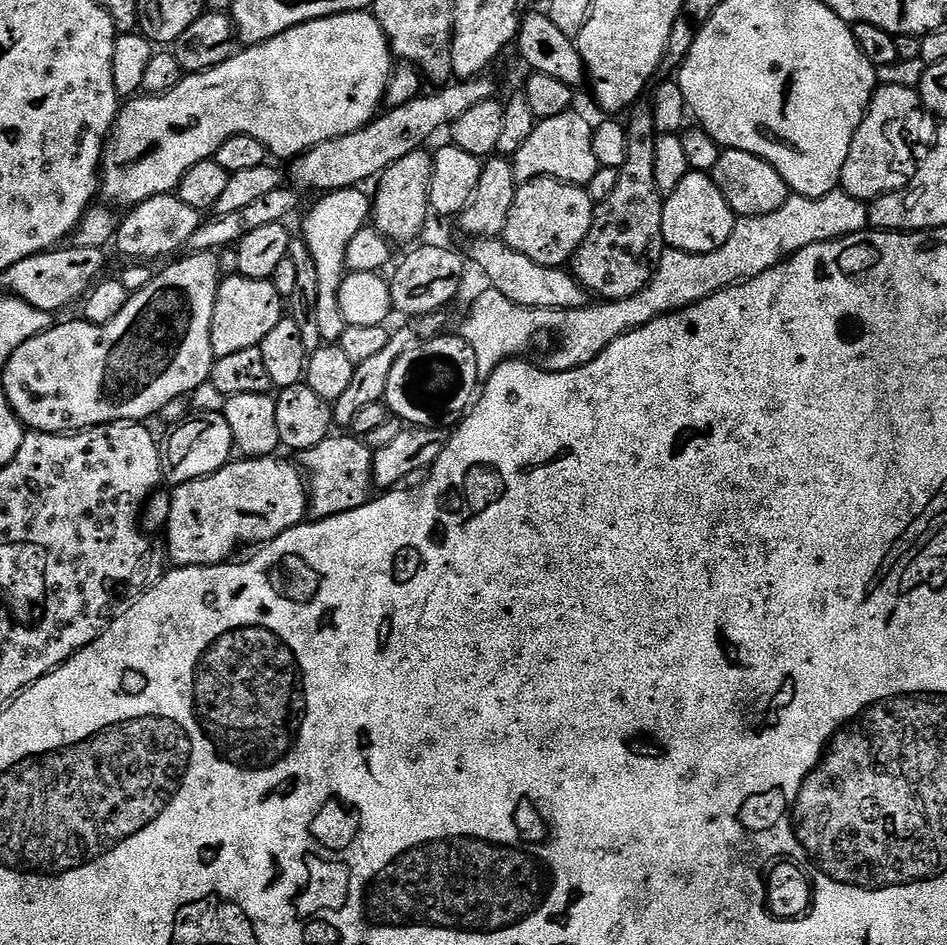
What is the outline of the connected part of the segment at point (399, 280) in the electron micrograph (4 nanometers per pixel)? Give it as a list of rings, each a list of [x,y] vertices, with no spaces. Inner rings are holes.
[[[424,244],[421,248],[413,247],[408,257],[400,264],[396,277],[391,277],[392,307],[397,313],[405,312],[408,316],[419,318],[425,312],[441,311],[460,292],[460,283],[464,280],[466,260],[452,248],[443,248],[440,244]]]

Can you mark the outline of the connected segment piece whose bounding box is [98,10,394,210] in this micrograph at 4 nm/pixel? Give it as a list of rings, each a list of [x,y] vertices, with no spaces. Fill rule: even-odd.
[[[368,10],[343,12],[337,16],[311,20],[305,24],[294,26],[266,42],[245,47],[240,51],[233,54],[226,62],[222,62],[210,70],[185,75],[178,82],[178,86],[174,86],[168,92],[140,94],[135,98],[129,99],[121,107],[116,123],[112,125],[108,143],[104,145],[104,158],[99,175],[100,186],[98,192],[101,197],[105,196],[109,200],[105,200],[109,205],[115,206],[117,209],[124,208],[123,210],[128,210],[155,196],[166,196],[175,193],[177,186],[180,184],[182,174],[186,174],[186,170],[190,170],[190,166],[198,166],[198,162],[213,159],[218,146],[222,146],[222,142],[226,142],[226,138],[234,138],[235,136],[258,138],[258,142],[262,142],[273,157],[288,156],[287,158],[295,158],[301,156],[303,152],[310,151],[311,148],[318,146],[322,142],[333,140],[339,136],[350,134],[359,128],[364,128],[370,121],[375,120],[381,111],[384,91],[388,85],[388,77],[394,71],[394,57],[388,46],[386,34],[382,34],[382,26],[378,26],[376,17]]]

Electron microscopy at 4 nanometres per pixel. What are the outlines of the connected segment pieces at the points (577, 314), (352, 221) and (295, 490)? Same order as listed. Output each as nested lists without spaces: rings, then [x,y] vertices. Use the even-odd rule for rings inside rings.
[[[841,190],[817,200],[792,194],[785,204],[774,210],[774,214],[739,217],[734,226],[734,234],[730,234],[730,238],[726,238],[718,250],[710,250],[706,254],[690,254],[665,247],[648,285],[630,298],[589,302],[584,308],[574,310],[538,310],[518,306],[510,302],[510,298],[498,294],[498,290],[485,287],[484,293],[473,302],[458,332],[474,349],[481,381],[488,380],[490,374],[494,374],[496,367],[504,361],[524,354],[543,332],[553,332],[560,339],[560,349],[542,361],[543,367],[549,372],[569,372],[598,358],[598,354],[602,354],[602,350],[606,350],[606,346],[610,346],[610,342],[619,336],[646,326],[659,316],[680,312],[724,288],[753,280],[758,274],[778,266],[806,246],[839,240],[842,236],[853,236],[868,227],[868,204]]]
[[[363,187],[343,188],[337,192],[326,192],[320,201],[304,216],[302,239],[314,258],[314,270],[318,274],[318,330],[324,344],[339,344],[342,334],[348,328],[346,318],[340,309],[338,294],[346,275],[346,246],[354,239],[354,234],[369,223],[372,214],[373,197],[364,193]]]
[[[275,455],[236,458],[219,468],[214,474],[175,485],[170,492],[172,505],[166,527],[167,559],[178,568],[194,566],[208,568],[211,564],[231,561],[235,557],[232,555],[235,554],[239,544],[263,546],[269,540],[276,540],[279,536],[287,534],[296,525],[305,523],[310,499],[305,477],[295,463],[287,464],[284,460],[276,459]]]

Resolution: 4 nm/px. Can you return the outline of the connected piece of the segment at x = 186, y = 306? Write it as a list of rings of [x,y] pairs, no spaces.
[[[193,252],[185,255],[185,257],[185,260],[177,259],[175,262],[172,262],[177,262],[177,264],[172,264],[169,268],[162,269],[161,272],[157,271],[153,275],[152,281],[144,289],[131,293],[126,302],[126,307],[118,313],[118,318],[114,318],[114,322],[91,324],[83,320],[83,318],[76,318],[76,320],[70,321],[69,324],[56,322],[53,323],[47,332],[22,342],[22,346],[18,346],[18,350],[14,350],[14,354],[10,354],[10,358],[2,370],[2,376],[4,376],[2,390],[6,394],[14,414],[18,417],[20,423],[24,425],[25,429],[33,432],[71,434],[73,432],[84,432],[87,428],[93,428],[94,426],[113,424],[123,420],[148,422],[151,421],[151,416],[153,419],[163,410],[166,402],[174,402],[174,398],[182,398],[183,396],[191,397],[198,386],[209,383],[212,375],[212,361],[214,359],[212,347],[210,346],[210,322],[214,318],[216,291],[220,289],[222,277],[216,256],[213,253]]]

